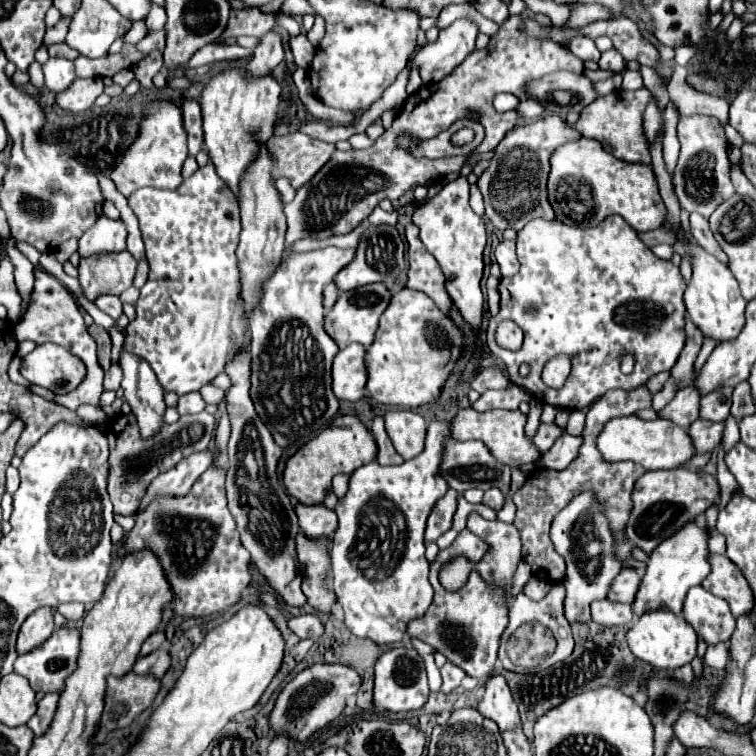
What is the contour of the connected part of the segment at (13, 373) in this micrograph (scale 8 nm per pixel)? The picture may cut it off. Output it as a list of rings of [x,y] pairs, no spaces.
[[[15,356],[12,359],[8,368],[8,375],[11,381],[14,383],[28,387],[30,385],[30,382],[27,381],[20,373],[21,361],[21,358],[18,356]]]

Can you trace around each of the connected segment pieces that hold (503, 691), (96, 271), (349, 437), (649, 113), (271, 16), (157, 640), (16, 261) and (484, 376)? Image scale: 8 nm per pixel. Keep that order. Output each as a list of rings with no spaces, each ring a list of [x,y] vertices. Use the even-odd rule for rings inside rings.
[[[491,675],[485,683],[483,699],[477,705],[477,711],[495,721],[501,731],[513,729],[519,725],[519,711],[507,687],[507,681],[501,675]]]
[[[127,249],[83,257],[77,267],[83,297],[95,303],[101,295],[121,295],[133,283],[135,267],[137,259]]]
[[[341,415],[335,417],[335,421],[323,429],[317,437],[313,437],[309,443],[299,447],[295,455],[291,455],[285,463],[283,471],[283,483],[287,487],[287,493],[295,497],[299,503],[321,503],[325,497],[325,489],[331,487],[331,479],[337,473],[351,475],[357,467],[367,465],[375,459],[377,445],[373,435],[365,429],[365,425],[355,415]]]
[[[653,99],[649,103],[649,107],[645,109],[645,133],[647,133],[647,139],[653,141],[659,129],[661,129],[661,111],[657,109],[657,103]]]
[[[261,7],[233,9],[223,37],[241,37],[241,35],[261,37],[265,35],[265,31],[271,31],[277,25],[279,15],[285,15],[285,13],[281,9],[261,11]]]
[[[155,631],[153,635],[147,637],[147,641],[143,643],[139,655],[145,657],[145,655],[149,655],[151,651],[155,651],[155,649],[159,649],[159,647],[163,647],[163,645],[167,645],[167,641],[165,641],[165,633],[163,633],[163,631]]]
[[[11,236],[7,244],[7,255],[9,256],[9,261],[15,267],[15,284],[19,289],[19,295],[21,295],[23,315],[26,312],[26,304],[33,289],[33,265],[29,263],[29,259],[23,253],[19,253],[19,250],[15,247],[15,242],[15,239]]]
[[[493,367],[483,369],[483,371],[471,381],[471,389],[479,391],[479,393],[485,393],[485,391],[489,391],[489,389],[505,389],[505,387],[509,387],[509,385],[511,385],[511,381],[507,379],[507,375],[505,375],[503,371],[499,371],[499,369],[493,369]]]

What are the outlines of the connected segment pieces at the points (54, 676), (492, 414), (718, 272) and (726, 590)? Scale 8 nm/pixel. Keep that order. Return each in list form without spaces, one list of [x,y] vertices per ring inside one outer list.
[[[57,629],[53,631],[53,635],[41,645],[35,647],[27,653],[21,653],[15,661],[15,673],[23,675],[29,679],[29,685],[33,691],[41,691],[41,693],[49,693],[49,691],[61,691],[65,679],[73,673],[75,661],[77,661],[77,651],[79,651],[79,631],[77,629]]]
[[[469,407],[469,409],[461,409],[451,421],[453,423],[451,437],[457,441],[479,439],[493,451],[493,455],[497,455],[497,459],[501,459],[503,463],[509,463],[509,467],[519,467],[527,463],[537,463],[537,459],[541,457],[541,451],[525,435],[526,421],[527,416],[520,410],[491,409],[485,413],[479,413],[473,407]]]
[[[679,241],[673,247],[679,255],[683,255],[683,253],[693,255],[693,277],[689,281],[689,287],[685,289],[685,307],[687,307],[689,319],[697,325],[697,329],[703,333],[703,337],[709,337],[715,343],[733,341],[745,325],[743,313],[745,313],[745,305],[747,305],[747,301],[741,297],[737,279],[733,277],[733,273],[729,271],[727,265],[713,259],[713,255],[709,255],[705,249],[695,247],[691,243],[683,245]]]
[[[709,553],[709,565],[711,573],[703,579],[701,587],[725,599],[735,617],[749,611],[749,607],[753,607],[753,593],[737,565],[733,565],[729,557],[715,553]]]

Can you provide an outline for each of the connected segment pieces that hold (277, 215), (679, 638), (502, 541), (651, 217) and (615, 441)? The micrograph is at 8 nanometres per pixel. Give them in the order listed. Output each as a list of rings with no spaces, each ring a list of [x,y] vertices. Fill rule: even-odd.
[[[259,143],[257,157],[253,163],[243,171],[239,179],[237,201],[241,207],[241,241],[237,247],[239,271],[241,271],[241,295],[245,301],[245,311],[249,313],[259,303],[259,287],[261,283],[273,273],[277,267],[283,251],[285,251],[285,215],[283,215],[283,201],[281,193],[275,187],[275,179],[271,175],[275,159],[269,155],[267,143]]]
[[[657,611],[657,615],[643,615],[637,619],[627,633],[627,641],[633,655],[659,671],[675,671],[691,663],[697,651],[697,635],[693,627],[683,619],[683,615],[669,615],[669,611]]]
[[[477,513],[469,515],[466,527],[491,545],[491,553],[485,557],[485,571],[481,571],[481,577],[489,581],[507,581],[507,601],[511,601],[511,577],[521,561],[519,531],[511,523],[485,521]]]
[[[587,137],[565,143],[553,153],[549,203],[553,203],[555,217],[573,227],[597,227],[609,215],[621,215],[637,233],[643,233],[661,227],[667,215],[651,165],[619,161]]]
[[[635,415],[617,417],[609,421],[603,427],[601,435],[597,437],[597,449],[603,453],[607,461],[635,461],[649,471],[679,469],[695,455],[693,439],[687,429],[675,423],[669,423],[669,419],[663,419],[663,417],[657,417],[655,421],[643,421]]]

